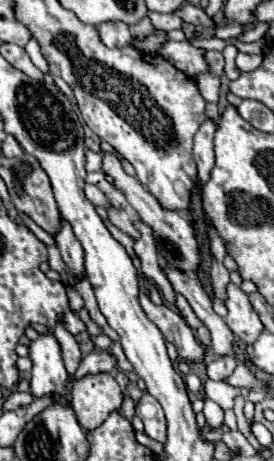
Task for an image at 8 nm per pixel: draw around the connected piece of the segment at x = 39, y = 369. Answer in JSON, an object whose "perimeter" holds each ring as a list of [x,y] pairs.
{"perimeter":[[[39,336],[37,340],[33,340],[29,344],[29,358],[33,360],[33,370],[31,370],[31,394],[35,398],[41,396],[51,396],[55,398],[55,402],[59,404],[67,404],[67,386],[69,386],[69,374],[63,366],[63,358],[61,358],[61,348],[55,340],[55,336]]]}

